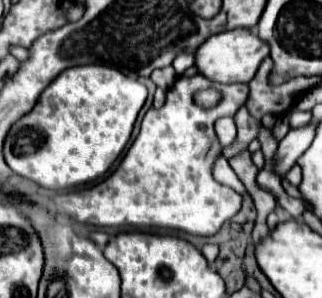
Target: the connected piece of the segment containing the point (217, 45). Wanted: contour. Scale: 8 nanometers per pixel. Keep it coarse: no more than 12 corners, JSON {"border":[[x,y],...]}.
{"border":[[255,30],[207,38],[199,74],[223,84],[251,82],[271,52]]}

